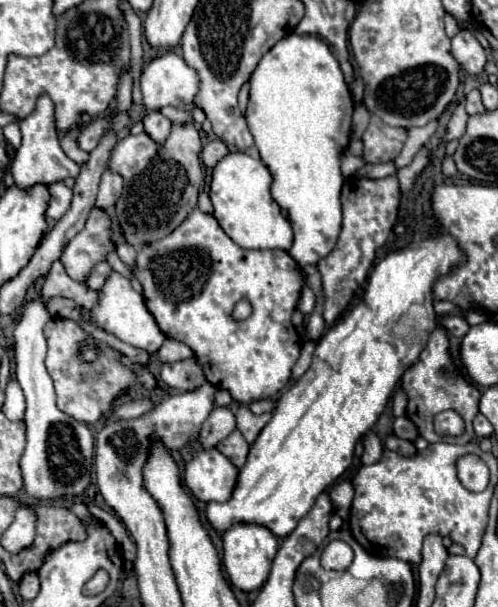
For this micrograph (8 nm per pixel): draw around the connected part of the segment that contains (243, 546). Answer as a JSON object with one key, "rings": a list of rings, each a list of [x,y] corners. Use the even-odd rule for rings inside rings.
{"rings":[[[233,523],[223,533],[223,565],[229,573],[231,583],[241,591],[259,589],[269,577],[269,569],[277,549],[279,549],[279,539],[265,525]]]}

